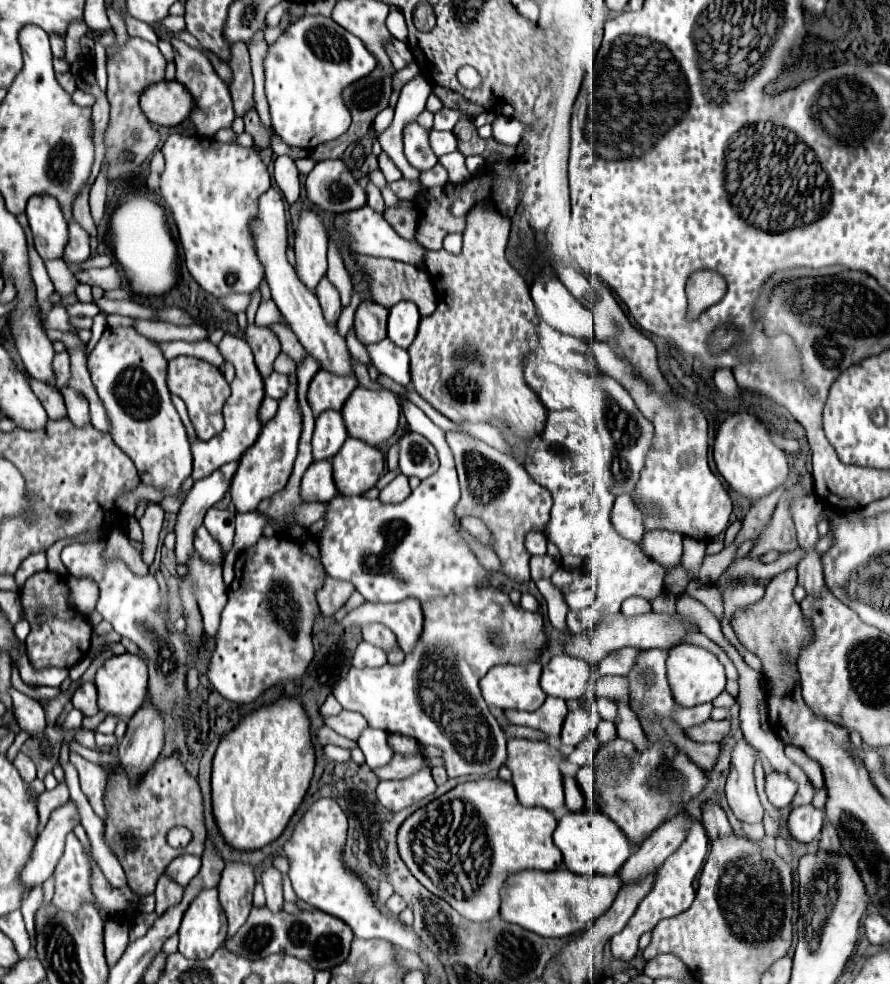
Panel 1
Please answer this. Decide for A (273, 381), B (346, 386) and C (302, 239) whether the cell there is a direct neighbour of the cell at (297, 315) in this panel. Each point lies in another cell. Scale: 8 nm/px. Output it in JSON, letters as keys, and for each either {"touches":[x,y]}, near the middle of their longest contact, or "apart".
{"A":"apart","B":{"touches":[336,374]},"C":{"touches":[301,281]}}

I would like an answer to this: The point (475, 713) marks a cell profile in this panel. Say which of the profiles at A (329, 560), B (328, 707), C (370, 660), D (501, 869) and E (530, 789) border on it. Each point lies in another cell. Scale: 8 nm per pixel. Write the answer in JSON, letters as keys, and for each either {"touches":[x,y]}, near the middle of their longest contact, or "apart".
{"A":{"touches":[453,594]},"B":{"touches":[337,700]},"C":{"touches":[369,667]},"D":{"touches":[475,777]},"E":{"touches":[506,750]}}

